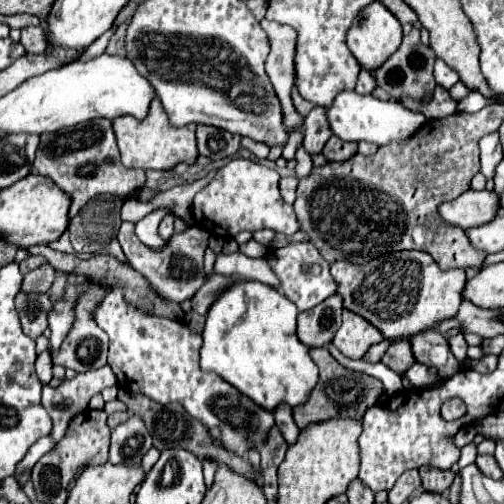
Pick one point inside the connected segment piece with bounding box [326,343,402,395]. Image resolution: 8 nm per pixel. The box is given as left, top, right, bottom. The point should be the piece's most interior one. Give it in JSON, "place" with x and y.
{"place":[390,379]}

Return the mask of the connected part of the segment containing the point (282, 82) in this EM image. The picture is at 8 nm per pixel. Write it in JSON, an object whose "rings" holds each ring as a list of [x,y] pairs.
{"rings":[[[262,19],[262,29],[270,39],[270,53],[266,59],[266,73],[276,89],[276,95],[282,103],[286,125],[294,129],[302,123],[302,117],[294,111],[290,89],[294,87],[294,51],[296,51],[296,35],[288,25],[272,23]]]}

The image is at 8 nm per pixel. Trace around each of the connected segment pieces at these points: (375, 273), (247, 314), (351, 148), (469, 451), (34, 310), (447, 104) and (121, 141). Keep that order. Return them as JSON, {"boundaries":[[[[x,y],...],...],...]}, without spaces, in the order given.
{"boundaries":[[[[394,251],[380,255],[366,265],[338,261],[330,265],[330,273],[338,285],[344,307],[372,323],[384,339],[416,335],[436,327],[444,319],[452,319],[462,303],[466,273],[462,269],[442,271],[424,251]]],[[[242,281],[230,285],[216,303],[210,307],[204,325],[204,343],[200,349],[200,367],[206,371],[216,371],[224,381],[234,385],[242,395],[248,395],[266,411],[274,411],[280,403],[298,407],[308,401],[310,391],[318,379],[318,367],[310,359],[310,349],[296,337],[296,317],[298,309],[290,299],[286,299],[278,289],[272,289],[258,281]]],[[[332,135],[322,153],[328,157],[328,161],[346,161],[352,155],[356,155],[356,151],[358,143],[346,143],[342,139],[336,139],[336,135]]],[[[474,443],[462,447],[462,455],[460,455],[458,465],[460,465],[460,467],[466,467],[466,465],[474,463],[474,461],[476,461],[476,455],[478,455],[478,451],[476,451],[476,445],[474,445]]],[[[18,293],[16,295],[16,311],[20,315],[22,331],[30,339],[36,339],[46,331],[48,311],[50,311],[48,295],[36,295],[36,293],[24,295],[24,293]]],[[[436,87],[432,99],[426,103],[422,103],[420,99],[400,99],[400,101],[406,109],[420,111],[426,119],[442,119],[456,113],[456,101],[452,101],[452,97],[442,87]]],[[[158,99],[152,101],[150,113],[144,121],[136,121],[134,117],[116,117],[114,119],[114,133],[118,139],[118,149],[122,155],[122,163],[126,167],[140,167],[140,169],[156,169],[156,171],[170,171],[178,163],[196,163],[198,149],[196,149],[196,125],[174,127],[168,121],[168,115]]]]}

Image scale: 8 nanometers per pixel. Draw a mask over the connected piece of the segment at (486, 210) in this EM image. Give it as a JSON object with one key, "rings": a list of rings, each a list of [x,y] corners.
{"rings":[[[466,191],[458,199],[442,203],[440,215],[444,221],[470,229],[482,223],[488,223],[496,217],[500,209],[500,199],[494,191]]]}

